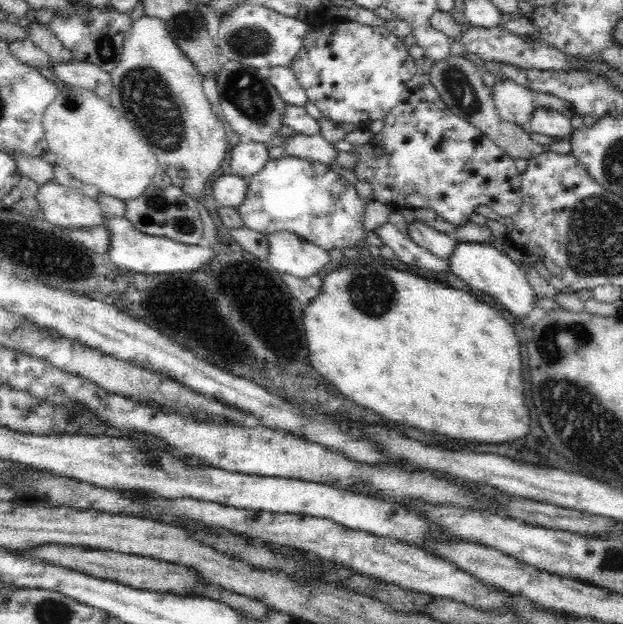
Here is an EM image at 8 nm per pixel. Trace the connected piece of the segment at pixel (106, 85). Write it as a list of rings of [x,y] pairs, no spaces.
[[[72,60],[66,64],[52,62],[52,70],[56,78],[62,82],[62,86],[68,86],[68,88],[84,88],[94,92],[100,98],[106,98],[114,90],[112,74],[104,72],[100,66],[90,62],[78,62],[78,60]]]

